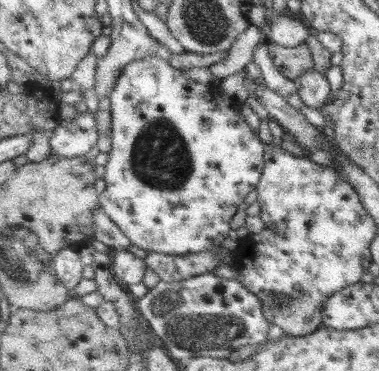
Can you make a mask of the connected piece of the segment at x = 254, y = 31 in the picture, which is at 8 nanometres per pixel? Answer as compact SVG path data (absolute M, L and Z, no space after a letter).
M251 24L251 27L243 35L239 36L235 47L228 52L228 56L209 67L209 69L221 81L226 77L243 71L246 65L254 62L255 51L264 40L261 29Z

